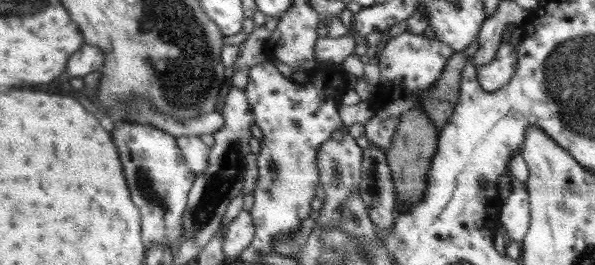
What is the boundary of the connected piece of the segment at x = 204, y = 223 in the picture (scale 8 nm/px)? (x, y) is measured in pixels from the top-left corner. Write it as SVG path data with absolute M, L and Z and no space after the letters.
M231 87L231 92L224 99L224 106L220 108L224 117L224 126L216 133L212 133L215 142L211 146L211 154L208 155L208 166L202 173L197 173L194 185L189 193L187 211L184 214L184 235L179 243L183 243L190 237L197 238L200 249L214 236L220 227L223 214L231 199L242 193L245 166L243 161L251 153L249 141L251 137L251 125L255 122L255 116L245 95L245 89Z

